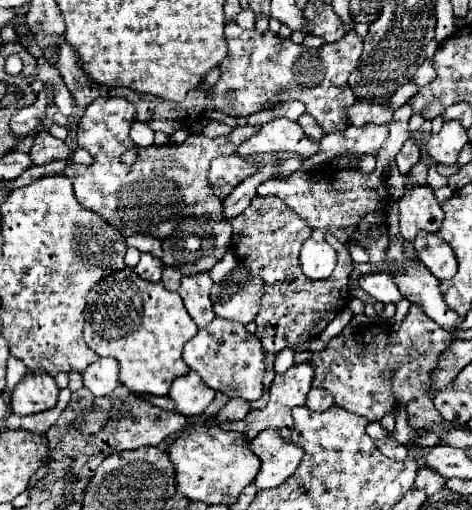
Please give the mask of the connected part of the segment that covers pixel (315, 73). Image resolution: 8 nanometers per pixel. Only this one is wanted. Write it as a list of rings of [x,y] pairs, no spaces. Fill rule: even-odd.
[[[227,22],[225,38],[229,54],[219,64],[221,78],[217,86],[209,92],[209,100],[215,110],[235,118],[247,118],[249,114],[273,108],[279,102],[301,100],[307,106],[307,114],[323,128],[323,134],[339,132],[349,126],[347,108],[355,104],[355,96],[347,78],[357,66],[363,50],[363,40],[355,32],[349,32],[339,42],[325,44],[323,48],[307,48],[303,44],[295,44],[291,38],[279,38],[279,34],[273,34],[271,30],[261,34],[257,28],[245,30],[235,22]],[[227,90],[237,92],[233,102],[221,100],[221,94]]]

